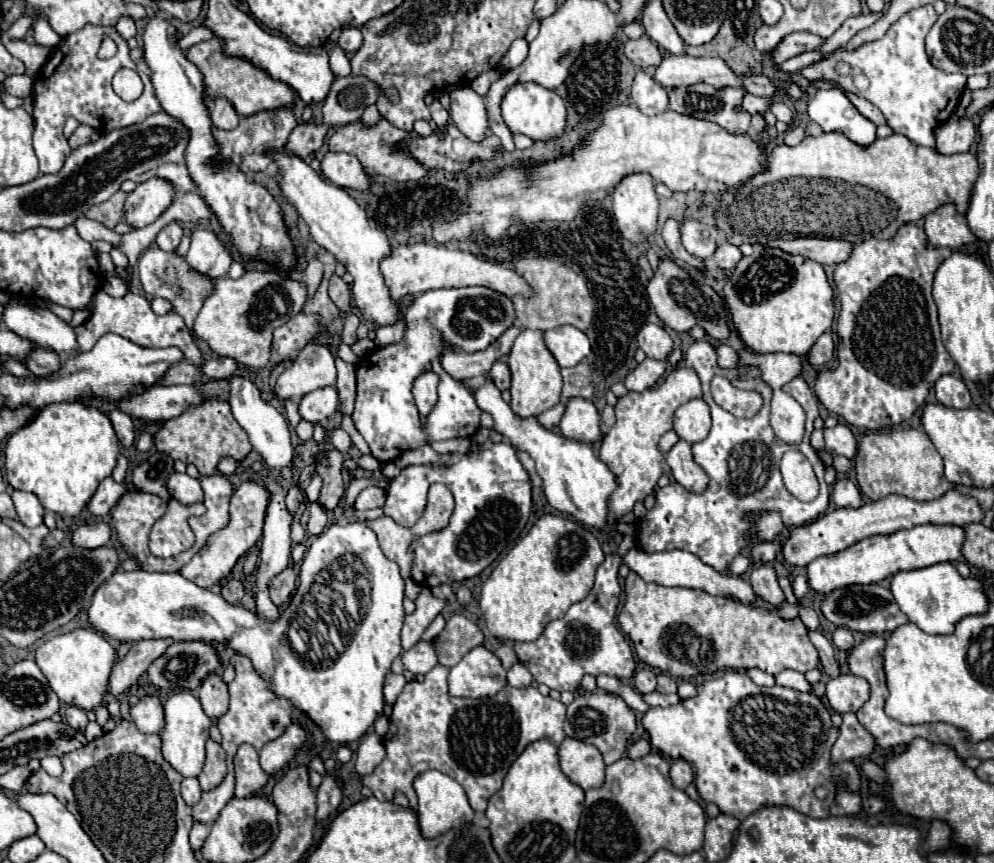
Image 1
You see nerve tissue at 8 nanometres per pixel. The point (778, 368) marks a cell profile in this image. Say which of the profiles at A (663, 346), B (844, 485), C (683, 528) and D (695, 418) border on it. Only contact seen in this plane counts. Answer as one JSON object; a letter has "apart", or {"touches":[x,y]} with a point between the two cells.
{"A":"apart","B":"apart","C":{"touches":[761,374]},"D":"apart"}

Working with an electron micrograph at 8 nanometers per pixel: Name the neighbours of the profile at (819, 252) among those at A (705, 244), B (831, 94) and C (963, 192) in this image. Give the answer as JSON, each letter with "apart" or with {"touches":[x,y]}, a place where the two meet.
{"A":"apart","B":"apart","C":{"touches":[813,237]}}

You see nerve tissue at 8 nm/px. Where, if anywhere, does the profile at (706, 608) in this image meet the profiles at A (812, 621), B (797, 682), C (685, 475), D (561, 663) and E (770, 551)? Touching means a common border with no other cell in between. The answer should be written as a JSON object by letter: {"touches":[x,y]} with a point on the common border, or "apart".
{"A":{"touches":[804,624]},"B":{"touches":[790,669]},"C":"apart","D":{"touches":[626,637]},"E":"apart"}

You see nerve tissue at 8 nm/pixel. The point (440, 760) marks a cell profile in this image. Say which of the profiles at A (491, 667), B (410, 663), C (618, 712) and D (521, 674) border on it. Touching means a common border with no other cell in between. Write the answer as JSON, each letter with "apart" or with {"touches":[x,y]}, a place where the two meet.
{"A":{"touches":[468,697]},"B":{"touches":[431,668]},"C":{"touches":[563,722]},"D":{"touches":[518,687]}}

